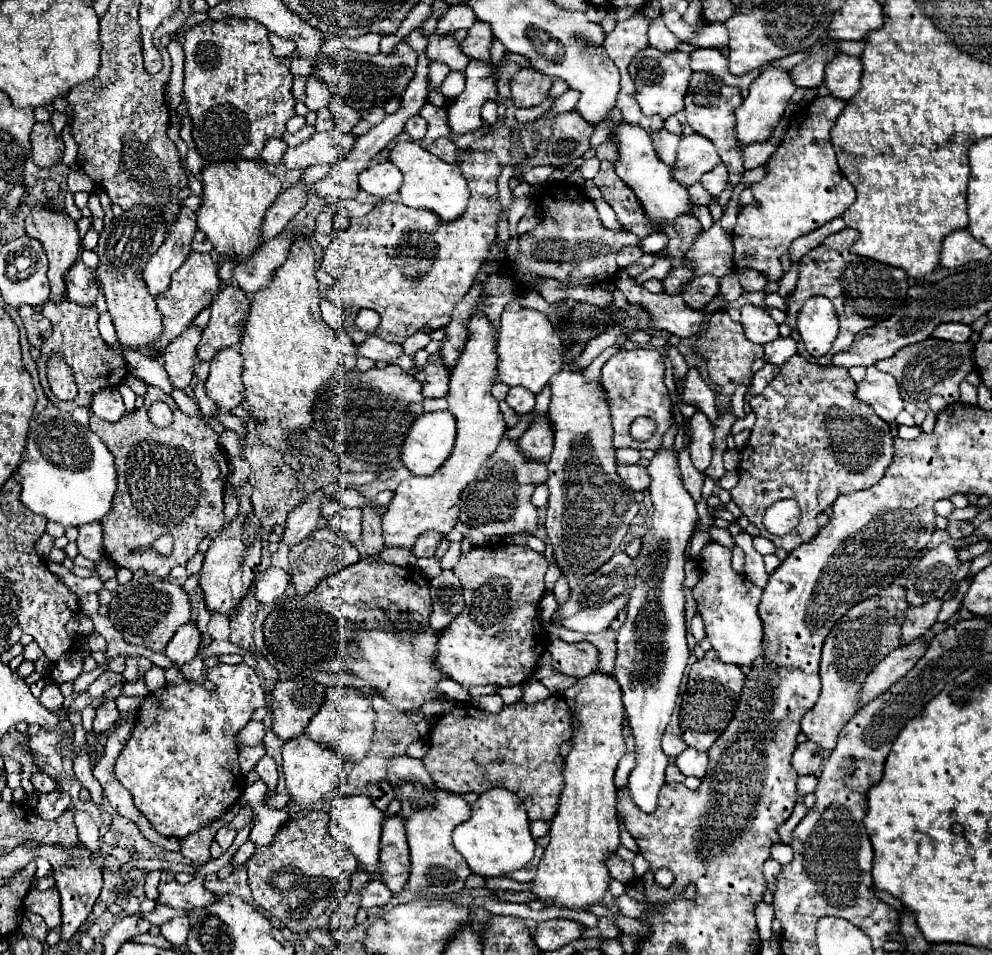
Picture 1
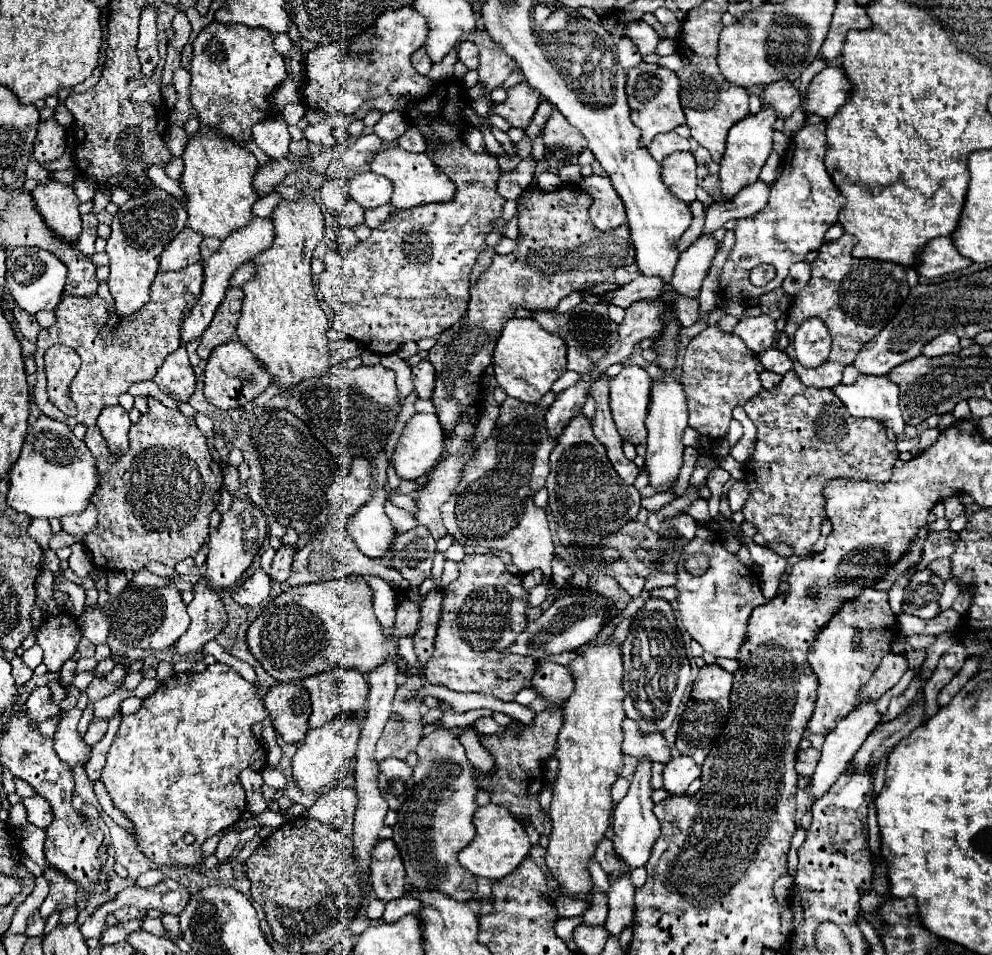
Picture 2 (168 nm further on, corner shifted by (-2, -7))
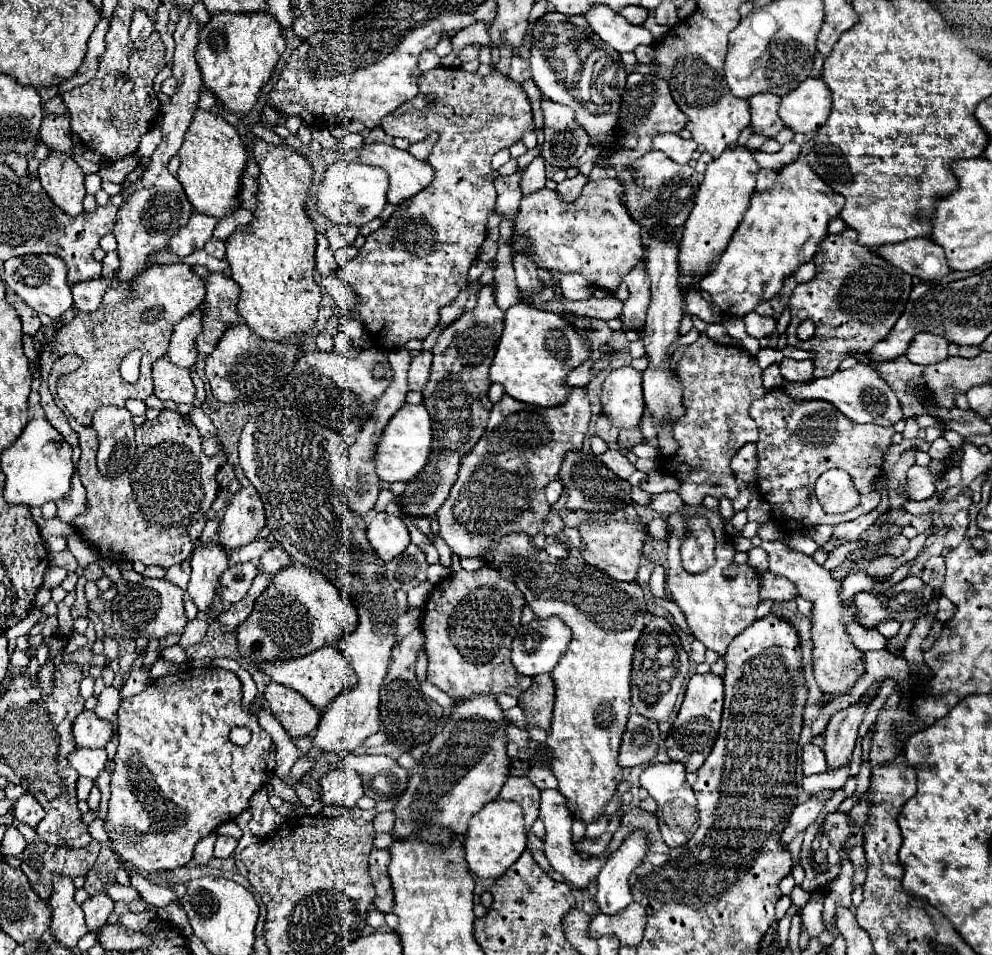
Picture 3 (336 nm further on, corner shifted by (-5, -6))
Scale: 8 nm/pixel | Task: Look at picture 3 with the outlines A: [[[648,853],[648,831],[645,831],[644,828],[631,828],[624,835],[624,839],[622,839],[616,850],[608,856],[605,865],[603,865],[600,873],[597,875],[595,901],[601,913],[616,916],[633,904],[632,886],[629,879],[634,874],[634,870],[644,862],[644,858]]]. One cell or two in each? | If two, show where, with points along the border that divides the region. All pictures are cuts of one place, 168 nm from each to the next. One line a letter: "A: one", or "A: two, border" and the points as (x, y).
A: one

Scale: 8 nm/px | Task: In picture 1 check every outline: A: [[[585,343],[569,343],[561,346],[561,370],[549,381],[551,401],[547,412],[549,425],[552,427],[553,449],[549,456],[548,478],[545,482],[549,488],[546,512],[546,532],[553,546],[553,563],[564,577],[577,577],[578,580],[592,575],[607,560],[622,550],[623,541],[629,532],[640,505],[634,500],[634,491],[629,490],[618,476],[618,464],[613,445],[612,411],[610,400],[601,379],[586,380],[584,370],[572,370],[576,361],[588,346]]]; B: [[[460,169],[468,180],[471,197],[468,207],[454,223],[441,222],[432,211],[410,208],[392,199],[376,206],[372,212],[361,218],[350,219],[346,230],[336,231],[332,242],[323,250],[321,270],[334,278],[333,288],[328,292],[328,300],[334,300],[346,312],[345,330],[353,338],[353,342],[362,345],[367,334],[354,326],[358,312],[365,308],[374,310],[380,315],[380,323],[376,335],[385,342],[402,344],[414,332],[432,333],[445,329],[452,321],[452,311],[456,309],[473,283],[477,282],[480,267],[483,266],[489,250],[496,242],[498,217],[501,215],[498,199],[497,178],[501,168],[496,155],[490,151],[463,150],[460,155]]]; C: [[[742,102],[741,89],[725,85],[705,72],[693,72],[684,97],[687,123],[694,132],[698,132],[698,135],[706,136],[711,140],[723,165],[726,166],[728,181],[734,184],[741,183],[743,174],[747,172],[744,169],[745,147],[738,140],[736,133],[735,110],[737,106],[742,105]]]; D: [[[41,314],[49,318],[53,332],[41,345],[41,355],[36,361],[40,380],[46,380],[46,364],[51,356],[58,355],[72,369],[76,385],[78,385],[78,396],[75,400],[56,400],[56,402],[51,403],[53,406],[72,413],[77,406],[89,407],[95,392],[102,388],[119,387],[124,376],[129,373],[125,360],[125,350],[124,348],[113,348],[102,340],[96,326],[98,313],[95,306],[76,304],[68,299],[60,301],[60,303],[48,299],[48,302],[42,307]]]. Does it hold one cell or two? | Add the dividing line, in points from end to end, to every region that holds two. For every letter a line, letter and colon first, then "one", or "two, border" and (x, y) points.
A: one
B: one
C: one
D: one

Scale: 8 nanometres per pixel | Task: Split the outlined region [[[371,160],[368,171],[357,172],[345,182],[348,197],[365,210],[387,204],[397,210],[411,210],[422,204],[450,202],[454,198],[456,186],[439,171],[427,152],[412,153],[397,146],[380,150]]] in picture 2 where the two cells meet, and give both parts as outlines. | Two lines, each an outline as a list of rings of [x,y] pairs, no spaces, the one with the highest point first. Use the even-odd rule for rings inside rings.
[[[397,146],[380,150],[371,160],[369,170],[387,177],[392,182],[393,193],[390,204],[394,209],[411,210],[422,204],[450,202],[454,198],[456,186],[445,173],[439,171],[427,152],[412,153]]]
[[[371,170],[357,172],[357,175],[348,179],[345,185],[348,197],[365,210],[390,204],[393,193],[392,182]]]

